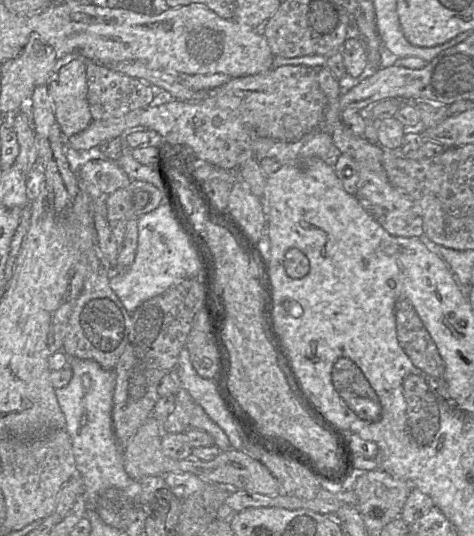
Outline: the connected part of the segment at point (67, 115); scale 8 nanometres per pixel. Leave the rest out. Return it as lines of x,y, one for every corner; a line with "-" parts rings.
84,58
74,59
48,84
55,117
64,138
83,131
92,121
87,97
87,63

